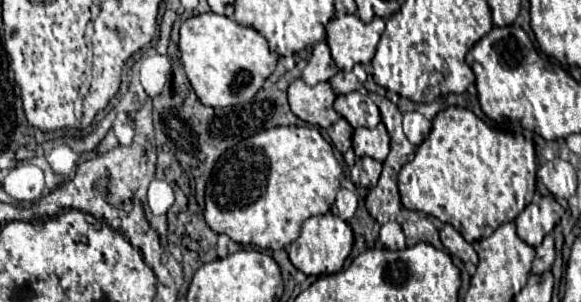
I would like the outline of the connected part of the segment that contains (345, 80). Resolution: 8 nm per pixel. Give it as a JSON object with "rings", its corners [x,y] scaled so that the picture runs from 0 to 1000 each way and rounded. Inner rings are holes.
{"rings":[[[580,238],[566,272],[570,272],[577,311],[601,311],[604,298],[621,291],[621,272],[614,265],[614,252],[608,238]]]}

